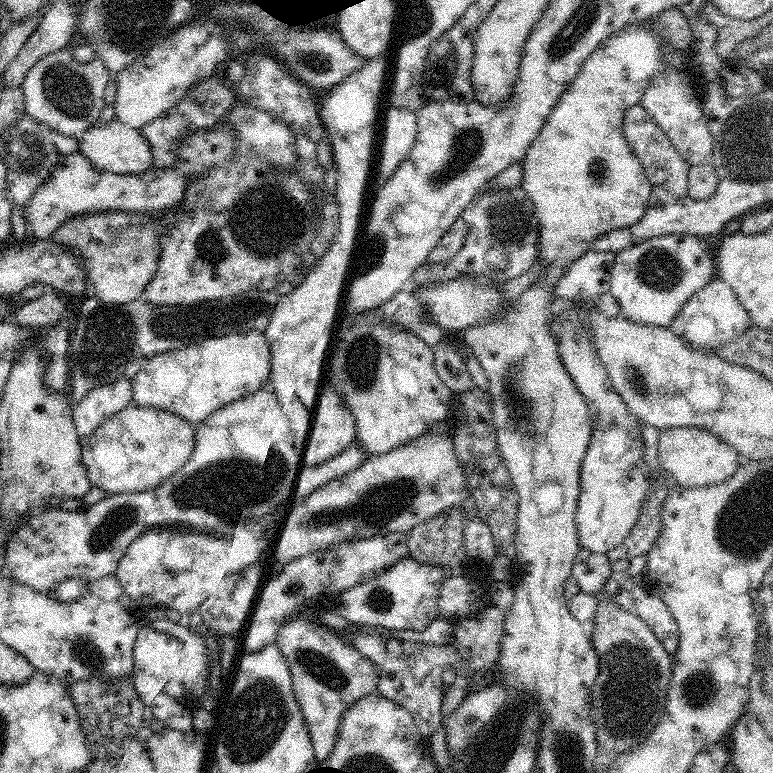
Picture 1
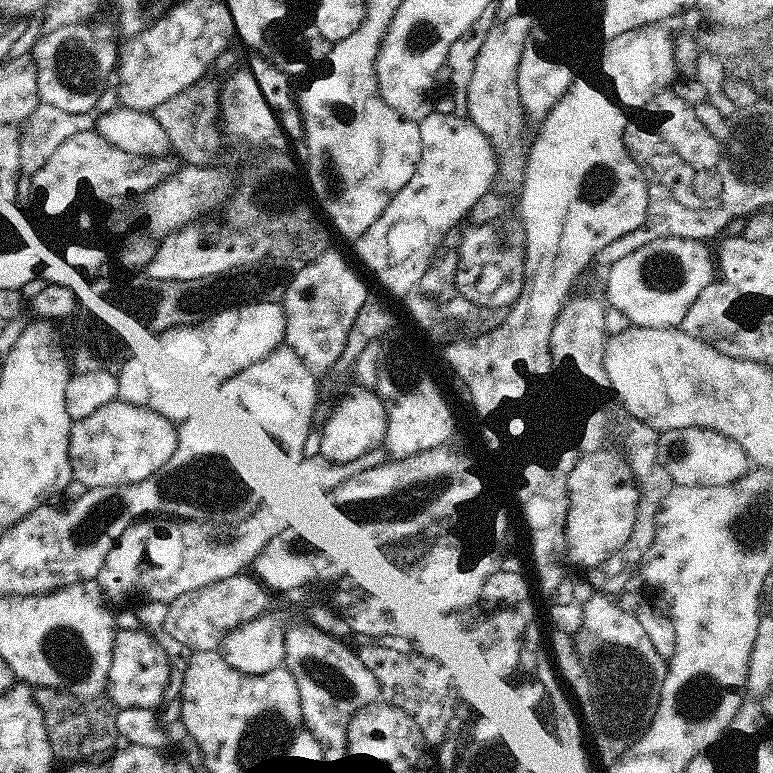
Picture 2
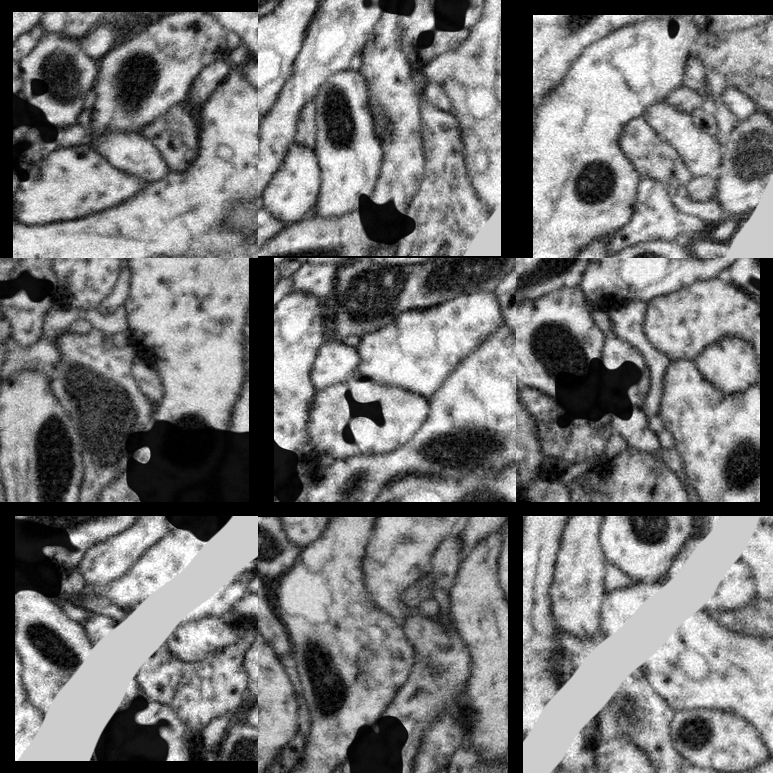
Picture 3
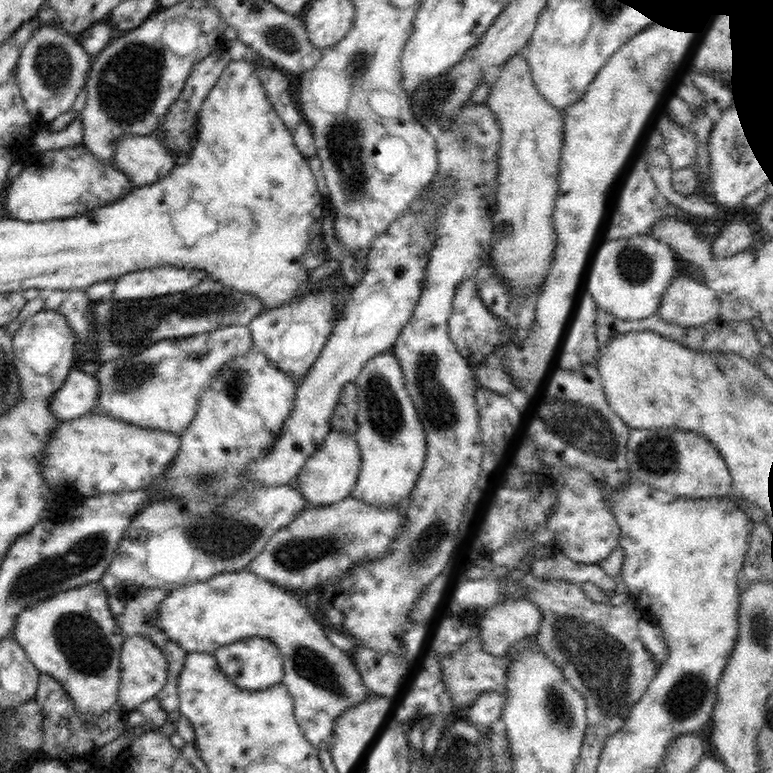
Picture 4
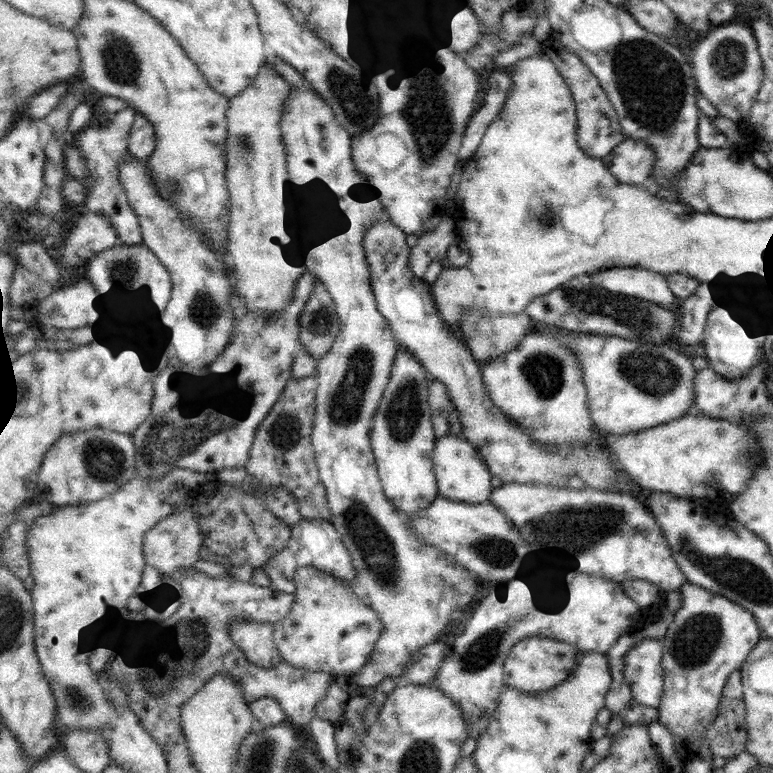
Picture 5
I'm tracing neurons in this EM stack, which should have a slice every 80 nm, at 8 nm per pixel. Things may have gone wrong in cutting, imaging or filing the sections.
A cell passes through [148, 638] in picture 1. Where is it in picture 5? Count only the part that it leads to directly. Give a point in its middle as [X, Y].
[642, 671]

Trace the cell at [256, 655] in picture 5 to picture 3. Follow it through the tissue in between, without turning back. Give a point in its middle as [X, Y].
[44, 355]

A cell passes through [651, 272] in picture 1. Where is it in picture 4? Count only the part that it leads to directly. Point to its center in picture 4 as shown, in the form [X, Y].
[627, 278]

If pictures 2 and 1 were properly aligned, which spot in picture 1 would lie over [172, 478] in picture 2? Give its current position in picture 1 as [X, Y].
[184, 485]

